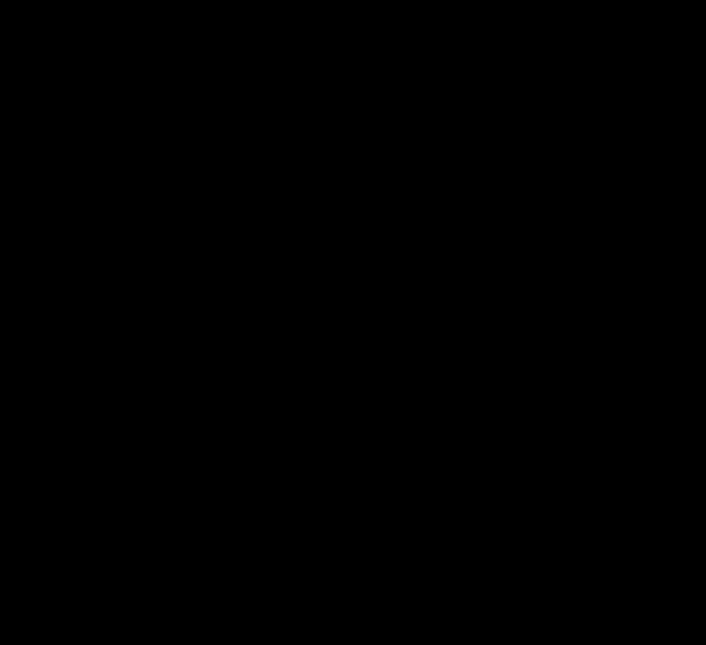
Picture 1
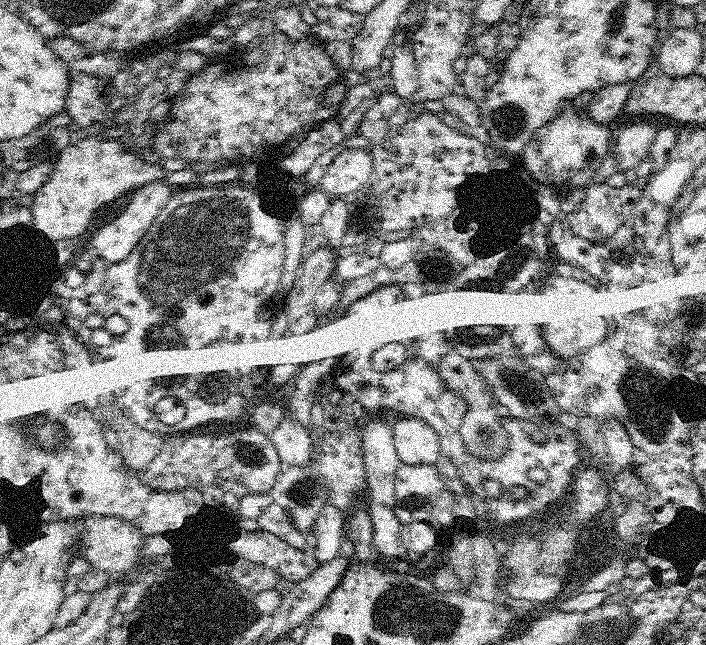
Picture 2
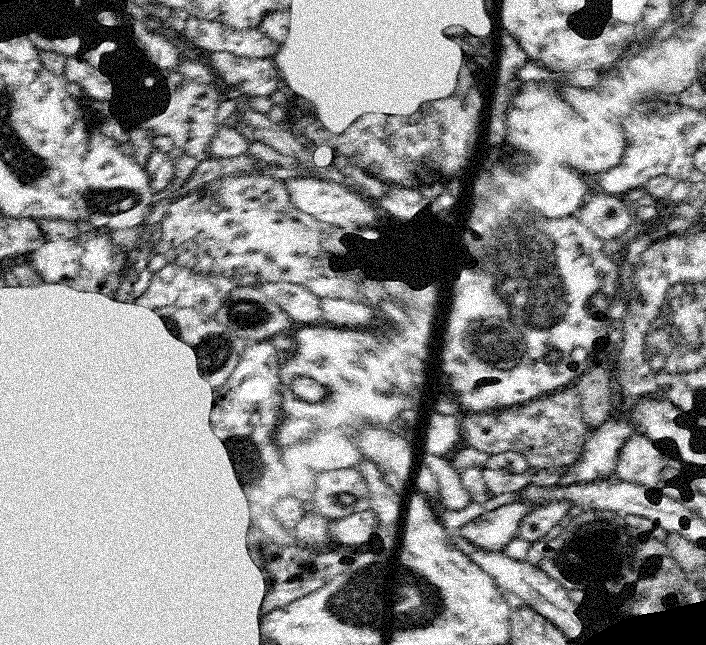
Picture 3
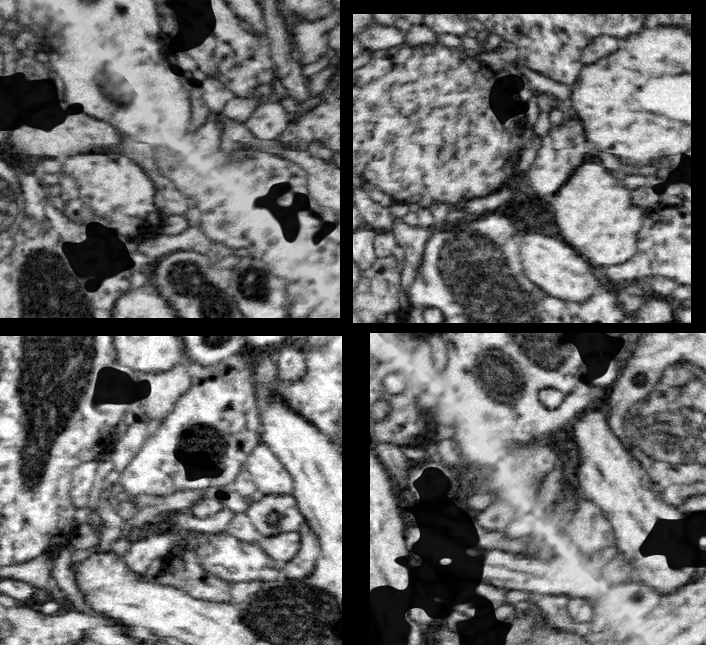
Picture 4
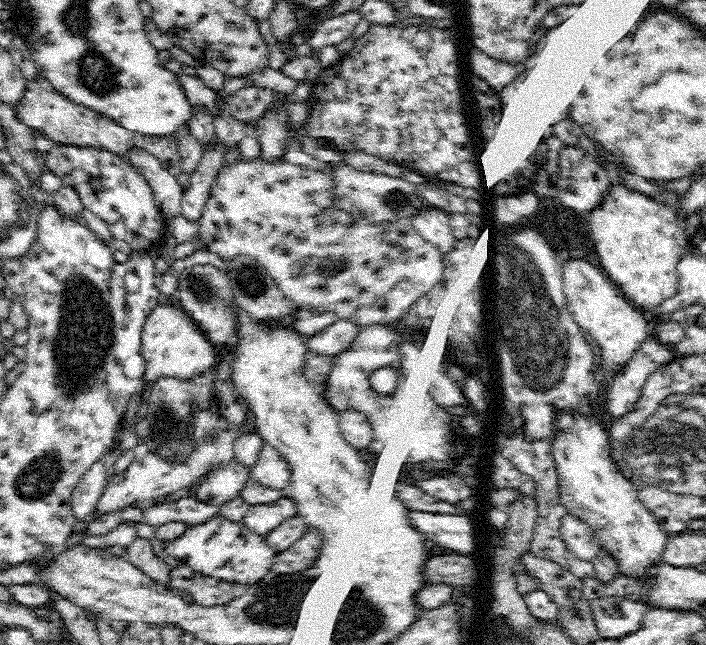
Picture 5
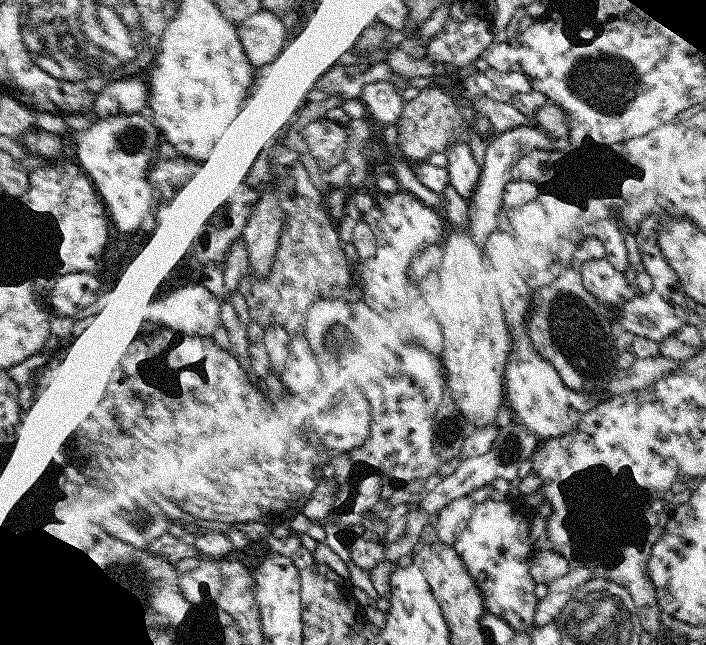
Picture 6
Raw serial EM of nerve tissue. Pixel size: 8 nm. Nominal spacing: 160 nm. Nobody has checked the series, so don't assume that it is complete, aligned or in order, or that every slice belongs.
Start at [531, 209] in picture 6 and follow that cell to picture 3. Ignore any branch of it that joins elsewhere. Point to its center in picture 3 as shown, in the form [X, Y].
[342, 494]

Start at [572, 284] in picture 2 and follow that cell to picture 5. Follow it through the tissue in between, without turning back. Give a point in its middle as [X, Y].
[170, 345]

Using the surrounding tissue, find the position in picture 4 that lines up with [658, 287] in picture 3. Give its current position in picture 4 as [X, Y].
[658, 369]

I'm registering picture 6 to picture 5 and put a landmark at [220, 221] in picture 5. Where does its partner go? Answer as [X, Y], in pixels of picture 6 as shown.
[430, 477]

